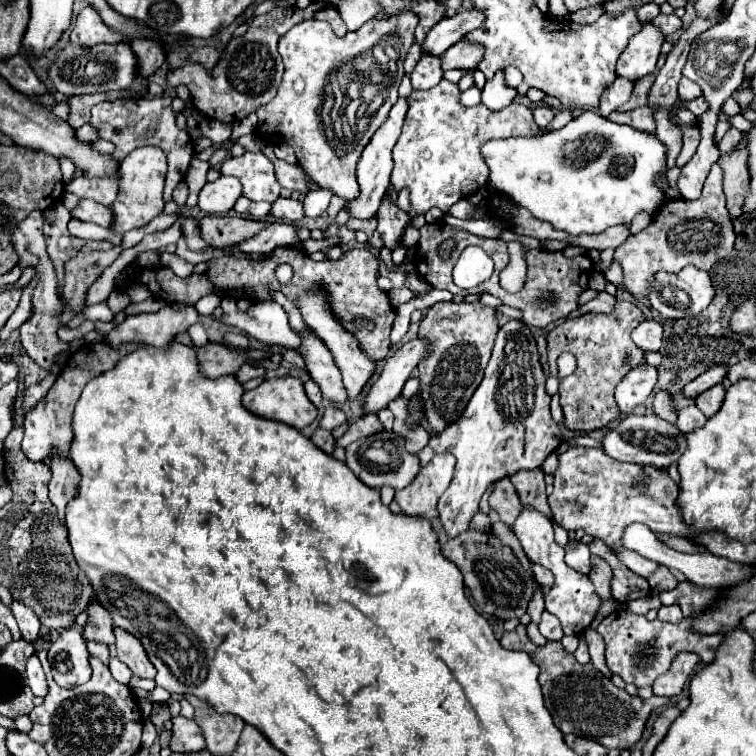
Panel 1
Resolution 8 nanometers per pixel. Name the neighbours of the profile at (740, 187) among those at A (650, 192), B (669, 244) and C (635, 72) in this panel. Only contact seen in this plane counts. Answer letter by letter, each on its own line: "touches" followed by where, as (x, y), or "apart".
A: apart
B: touches (723, 191)
C: apart

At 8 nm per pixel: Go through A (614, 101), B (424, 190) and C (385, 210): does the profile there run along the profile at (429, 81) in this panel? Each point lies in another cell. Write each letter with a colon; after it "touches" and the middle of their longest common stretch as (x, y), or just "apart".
A: apart
B: touches (429, 87)
C: apart

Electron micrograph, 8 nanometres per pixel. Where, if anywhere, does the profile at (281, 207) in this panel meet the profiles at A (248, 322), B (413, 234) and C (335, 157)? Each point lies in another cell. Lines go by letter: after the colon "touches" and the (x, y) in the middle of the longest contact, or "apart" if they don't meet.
A: apart
B: apart
C: apart

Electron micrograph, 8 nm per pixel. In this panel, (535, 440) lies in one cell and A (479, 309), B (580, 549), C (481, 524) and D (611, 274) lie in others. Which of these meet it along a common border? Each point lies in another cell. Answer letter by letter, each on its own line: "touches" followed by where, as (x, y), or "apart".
A: touches (478, 384)
B: apart
C: touches (471, 519)
D: apart

